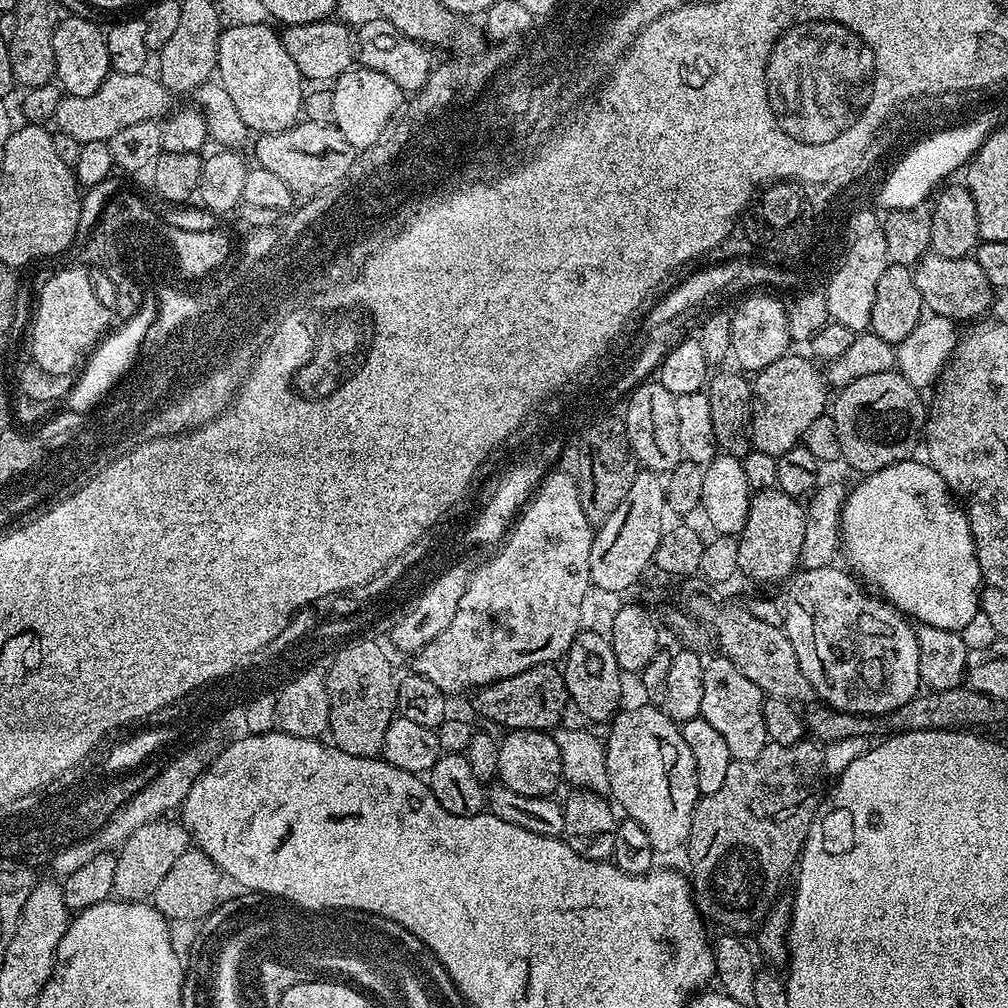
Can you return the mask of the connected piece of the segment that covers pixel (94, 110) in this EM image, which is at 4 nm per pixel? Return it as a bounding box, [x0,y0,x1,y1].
[54,72,173,144]

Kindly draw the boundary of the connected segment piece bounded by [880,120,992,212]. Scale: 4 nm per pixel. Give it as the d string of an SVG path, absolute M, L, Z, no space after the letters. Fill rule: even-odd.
M984 120L981 123L974 123L974 126L966 126L966 130L960 130L958 134L942 134L926 144L922 144L918 150L914 150L894 172L890 182L880 194L880 210L889 212L894 209L916 208L925 203L933 192L941 185L944 178L954 173L959 167L965 167L980 148L982 142L992 130L991 123Z

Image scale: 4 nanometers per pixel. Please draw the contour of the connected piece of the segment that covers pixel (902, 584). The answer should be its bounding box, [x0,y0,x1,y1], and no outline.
[840,458,982,633]

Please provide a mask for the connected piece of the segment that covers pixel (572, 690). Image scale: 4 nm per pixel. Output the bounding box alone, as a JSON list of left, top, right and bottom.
[563,630,623,723]

